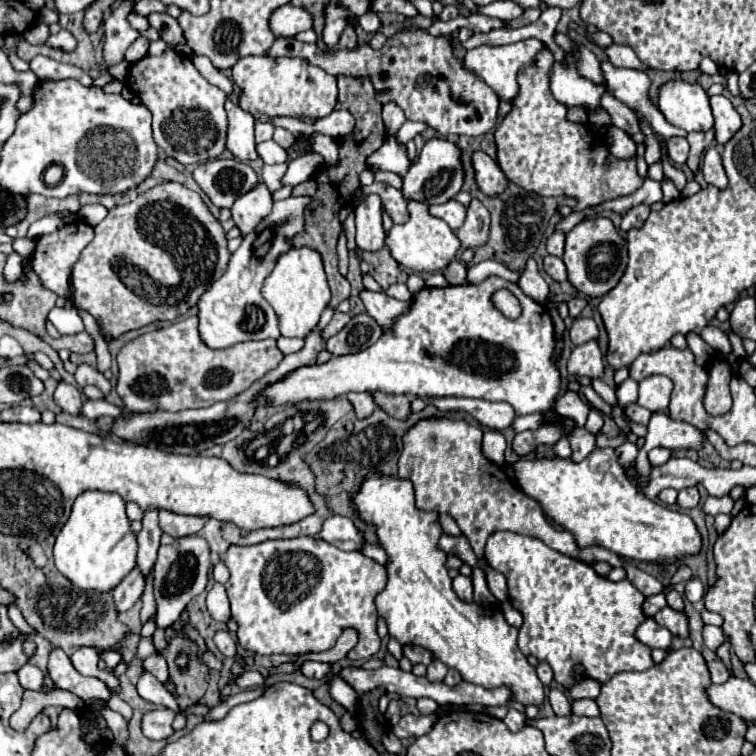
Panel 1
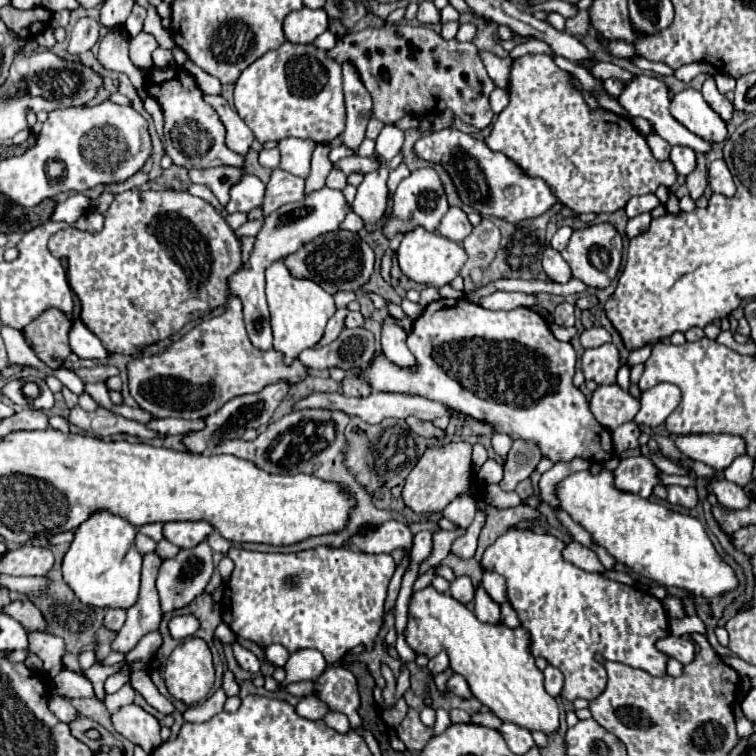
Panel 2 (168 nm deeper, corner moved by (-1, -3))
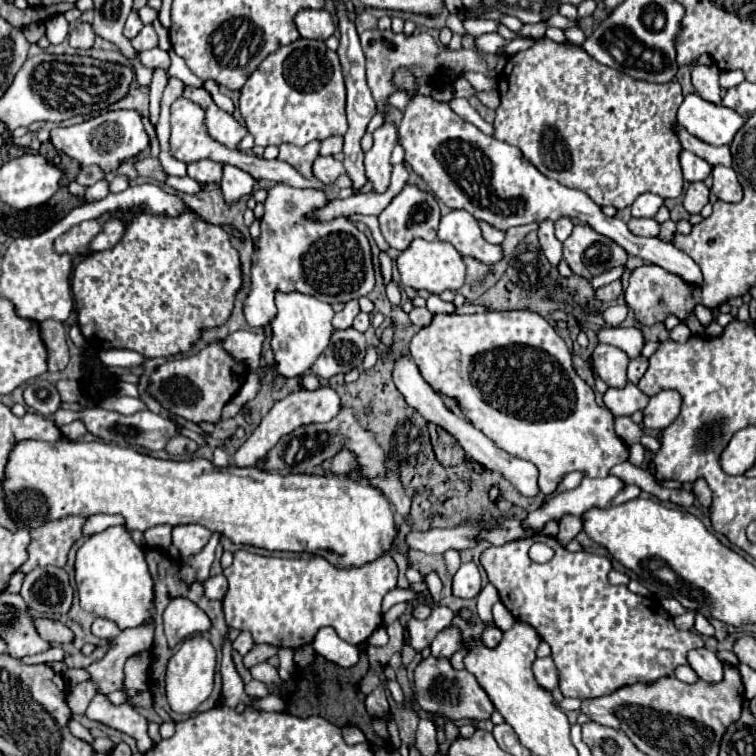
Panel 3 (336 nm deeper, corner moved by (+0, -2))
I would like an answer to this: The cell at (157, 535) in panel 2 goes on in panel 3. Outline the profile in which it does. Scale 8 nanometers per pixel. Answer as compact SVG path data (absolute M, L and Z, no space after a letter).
M157 525L157 527L147 529L143 533L145 543L155 549L169 549L171 547L171 529L173 529L171 525Z

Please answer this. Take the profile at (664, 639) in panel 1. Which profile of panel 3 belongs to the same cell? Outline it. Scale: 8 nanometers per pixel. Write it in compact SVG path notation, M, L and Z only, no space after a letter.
M693 649L689 651L689 663L695 673L709 685L723 681L723 663L713 651L707 649Z

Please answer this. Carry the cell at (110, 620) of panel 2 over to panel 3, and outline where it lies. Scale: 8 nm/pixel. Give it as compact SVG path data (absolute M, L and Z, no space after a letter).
M97 617L93 621L93 625L91 625L91 633L95 637L101 637L101 639L115 639L121 633L121 629L113 621L107 621L107 619Z

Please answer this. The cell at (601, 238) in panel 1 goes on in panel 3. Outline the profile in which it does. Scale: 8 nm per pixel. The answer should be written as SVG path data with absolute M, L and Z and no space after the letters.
M575 225L563 243L563 259L575 275L593 279L627 261L627 251L611 239L597 235L589 225Z

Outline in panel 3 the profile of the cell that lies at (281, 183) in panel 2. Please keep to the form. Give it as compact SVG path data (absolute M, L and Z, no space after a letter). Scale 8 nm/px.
M283 183L269 189L261 235L253 239L249 295L243 303L243 315L251 327L267 327L275 319L277 291L297 291L333 305L359 299L373 289L375 277L367 237L347 217L331 221L315 219L313 211L327 203L329 199L323 191L295 189Z

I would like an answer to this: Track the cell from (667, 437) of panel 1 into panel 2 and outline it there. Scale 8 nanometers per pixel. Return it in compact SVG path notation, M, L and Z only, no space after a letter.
M678 434L674 446L688 458L724 470L736 456L746 454L744 440L730 434Z

